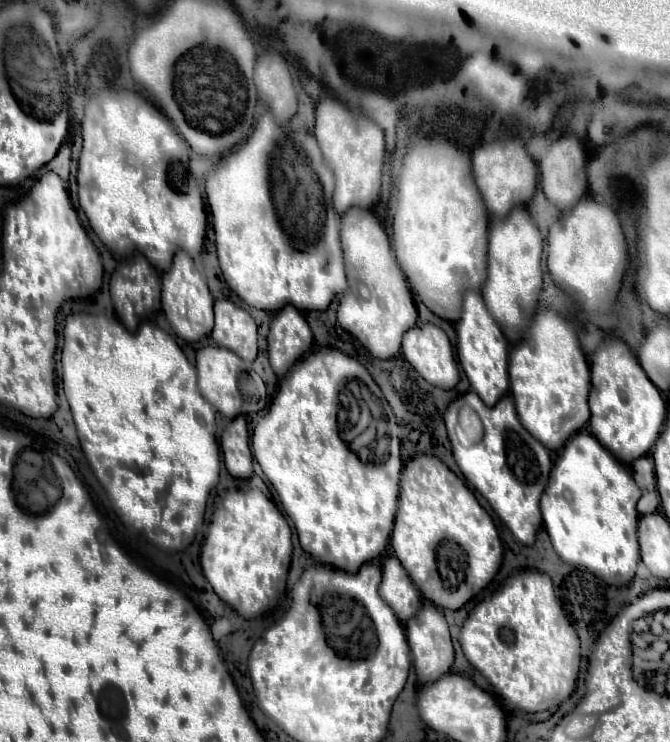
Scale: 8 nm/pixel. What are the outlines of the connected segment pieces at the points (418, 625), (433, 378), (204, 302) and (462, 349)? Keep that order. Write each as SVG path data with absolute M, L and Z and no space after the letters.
M422 603L422 609L418 611L418 615L410 619L410 623L406 623L406 635L408 635L408 645L412 651L418 685L436 683L438 679L442 679L446 673L452 671L454 647L452 647L446 619L438 607L434 607L432 603Z
M426 323L426 325L418 325L410 331L406 331L406 335L402 337L402 353L406 357L406 361L416 369L416 373L430 385L440 387L440 389L454 389L458 385L458 367L456 367L456 359L454 359L454 351L450 345L448 335L436 327L434 323Z
M178 251L170 271L166 275L162 275L162 311L164 311L172 331L190 343L200 341L202 337L210 335L210 331L214 327L212 305L214 305L214 299L208 291L202 271L200 271L200 263L190 259L184 251Z
M470 291L464 295L462 317L456 323L456 335L460 365L472 385L472 391L488 407L494 407L508 393L508 341L504 339L494 319L490 319L490 313L486 311L480 291Z

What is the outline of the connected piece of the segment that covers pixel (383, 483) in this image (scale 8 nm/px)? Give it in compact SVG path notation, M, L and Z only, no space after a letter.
M322 349L320 353L302 357L290 369L290 373L280 379L272 405L252 431L254 457L262 467L266 479L276 489L286 515L292 519L300 547L322 565L332 565L348 573L356 573L364 563L380 557L386 549L394 525L398 481L402 471L398 439L394 439L396 445L390 451L386 467L362 467L362 463L358 463L358 459L354 459L354 455L350 455L350 451L342 447L342 439L338 439L338 427L334 427L334 415L338 413L338 393L352 379L366 383L376 397L382 397L366 367L362 367L356 359L334 349Z

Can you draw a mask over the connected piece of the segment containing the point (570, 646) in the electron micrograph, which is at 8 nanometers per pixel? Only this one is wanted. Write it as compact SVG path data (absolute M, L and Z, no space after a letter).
M518 571L500 591L496 591L490 599L478 603L462 625L460 645L466 659L492 683L498 697L506 705L512 705L520 711L538 713L552 709L566 701L574 691L580 665L580 641L568 617L564 615L560 601L554 595L552 579L544 573Z

